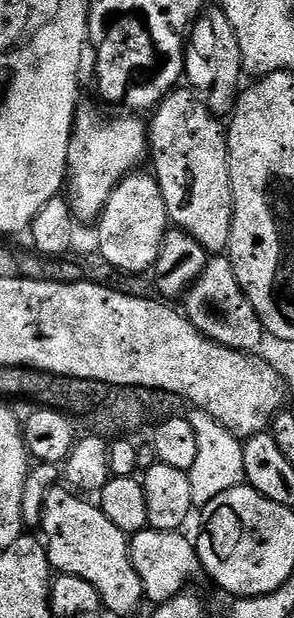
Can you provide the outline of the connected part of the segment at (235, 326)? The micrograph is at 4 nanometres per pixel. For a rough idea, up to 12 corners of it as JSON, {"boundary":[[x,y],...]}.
{"boundary":[[227,257],[183,303],[190,322],[224,347],[252,353],[266,338]]}

